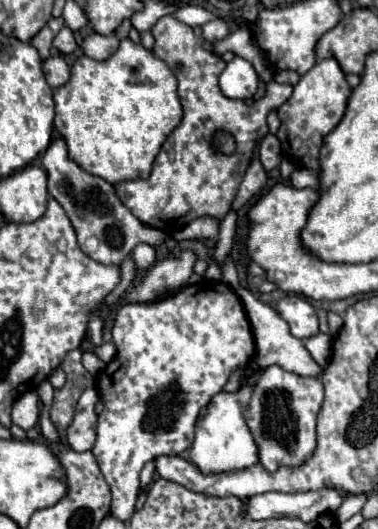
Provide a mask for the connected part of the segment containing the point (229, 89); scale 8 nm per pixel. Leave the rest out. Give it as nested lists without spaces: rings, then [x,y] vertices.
[[[234,56],[226,64],[224,72],[220,74],[220,90],[224,92],[224,96],[238,98],[238,100],[248,100],[248,98],[254,96],[256,88],[258,88],[256,70],[244,58]]]

